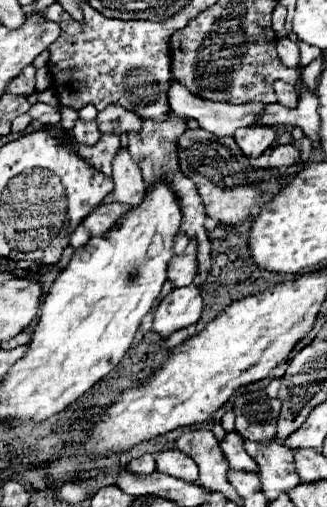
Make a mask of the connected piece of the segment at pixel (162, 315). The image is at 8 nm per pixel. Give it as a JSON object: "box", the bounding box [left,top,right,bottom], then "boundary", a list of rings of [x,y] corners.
{"box":[152,285,202,339],"boundary":[[[196,285],[174,289],[170,295],[162,299],[160,307],[156,309],[152,331],[158,333],[162,339],[166,339],[174,331],[198,323],[200,313],[202,313],[202,297]]]}

